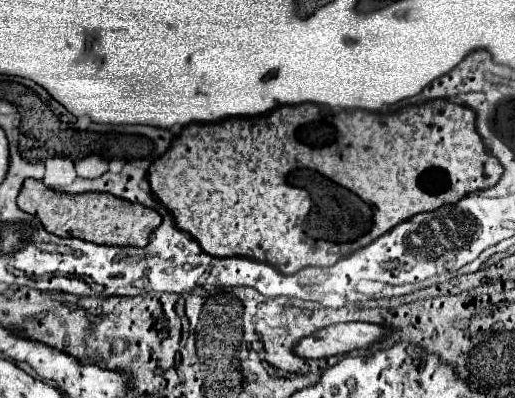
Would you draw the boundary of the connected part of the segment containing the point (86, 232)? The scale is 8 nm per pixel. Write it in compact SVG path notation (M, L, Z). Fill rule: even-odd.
M28 178L22 184L20 196L18 196L18 208L36 216L42 222L44 230L50 234L72 236L94 244L106 244L106 246L144 248L148 244L148 236L152 234L152 230L156 230L162 222L156 210L150 210L142 204L130 204L106 192L60 194L46 188L40 180L34 180L34 178Z

